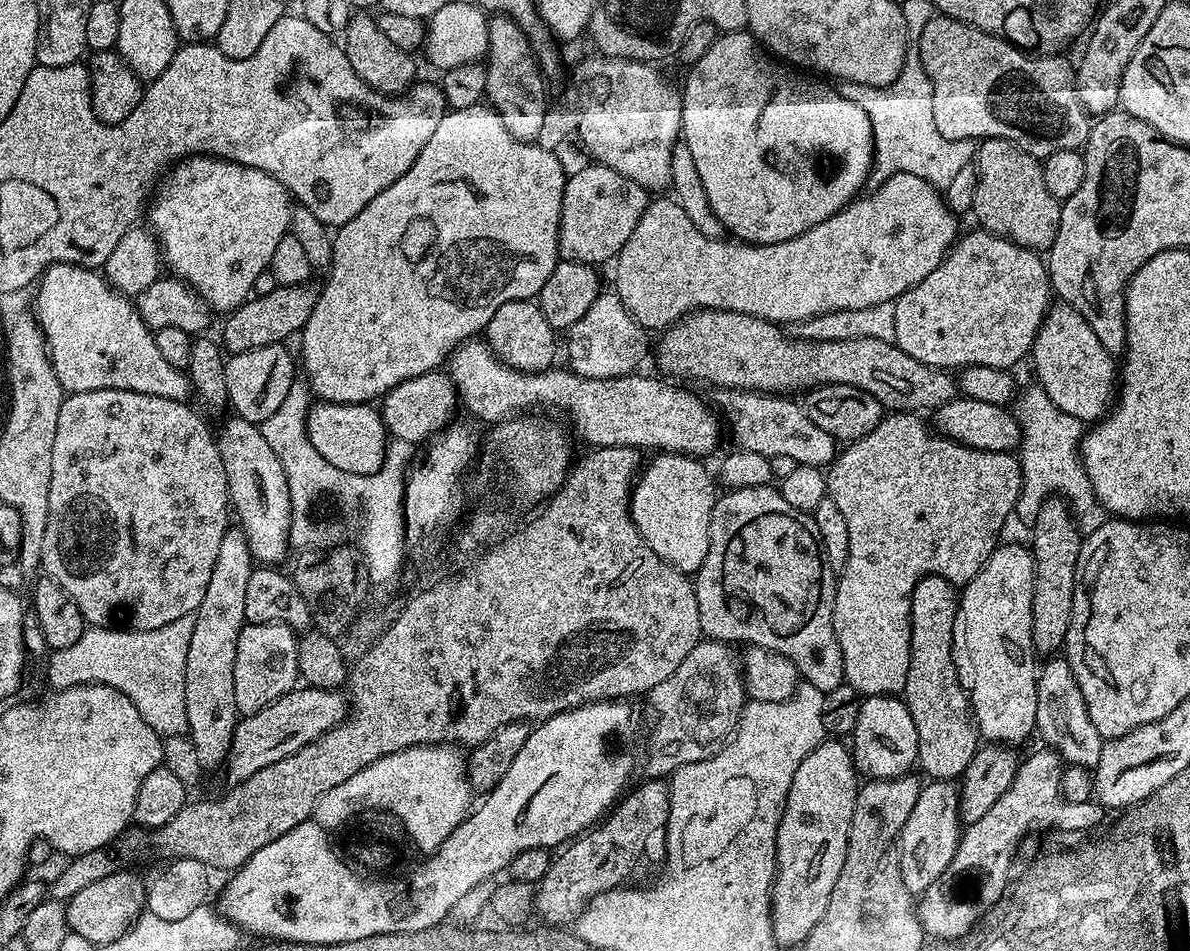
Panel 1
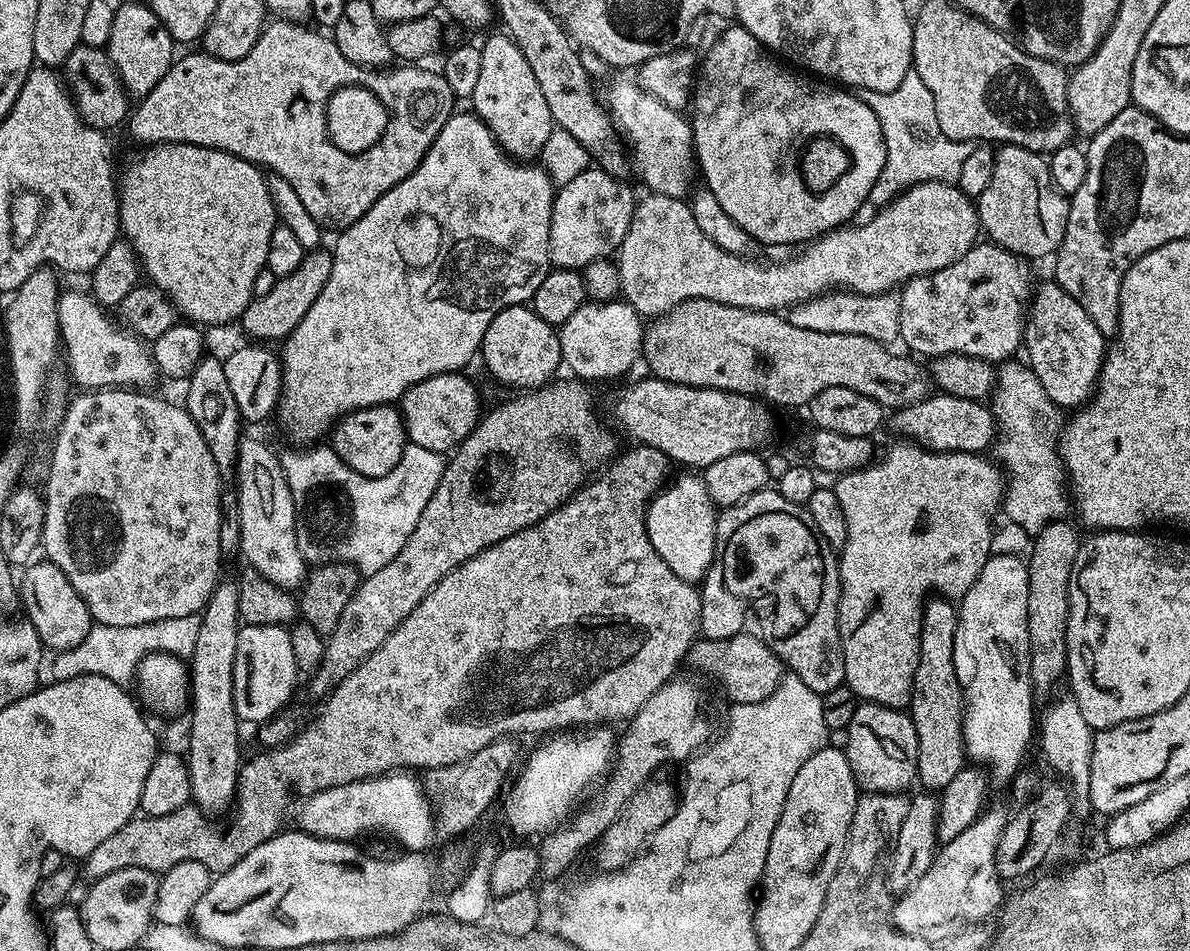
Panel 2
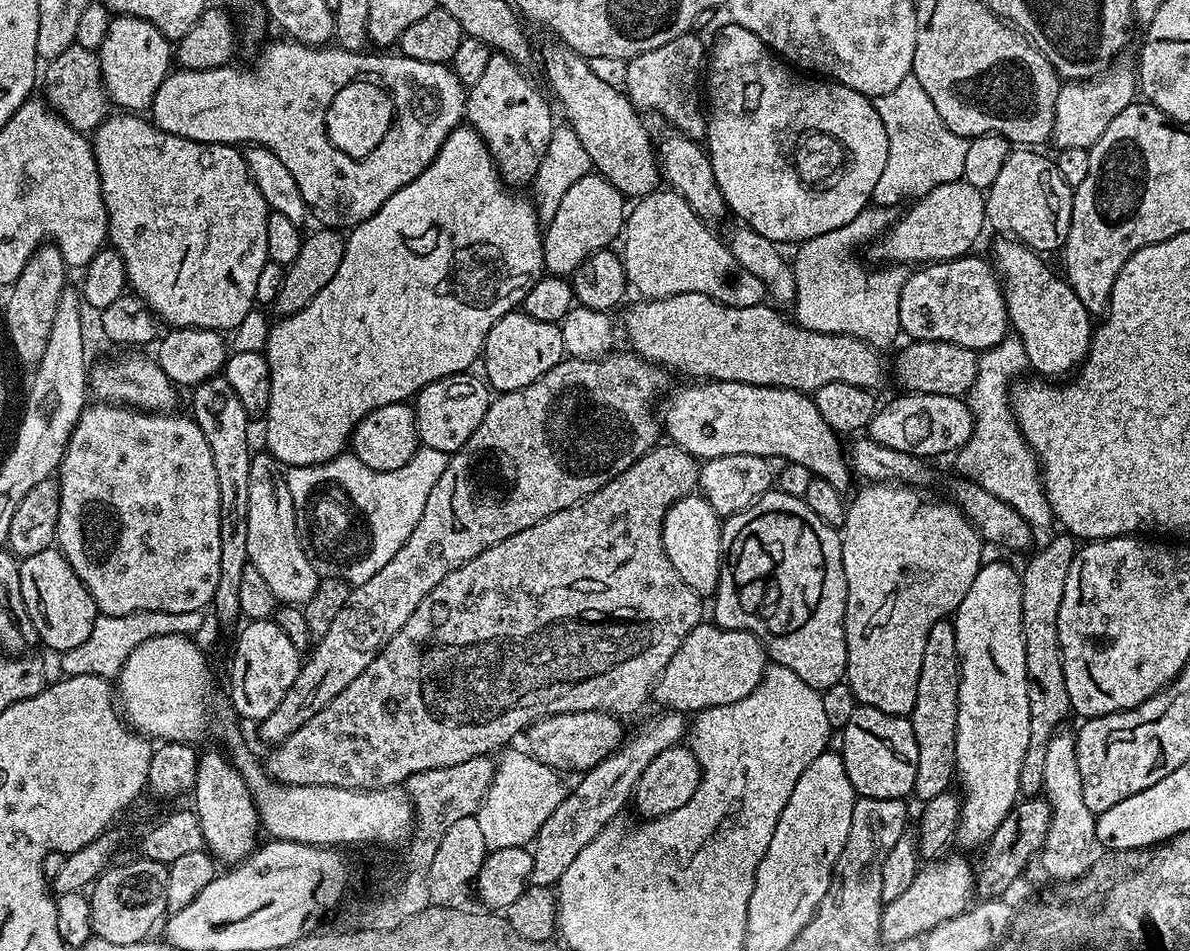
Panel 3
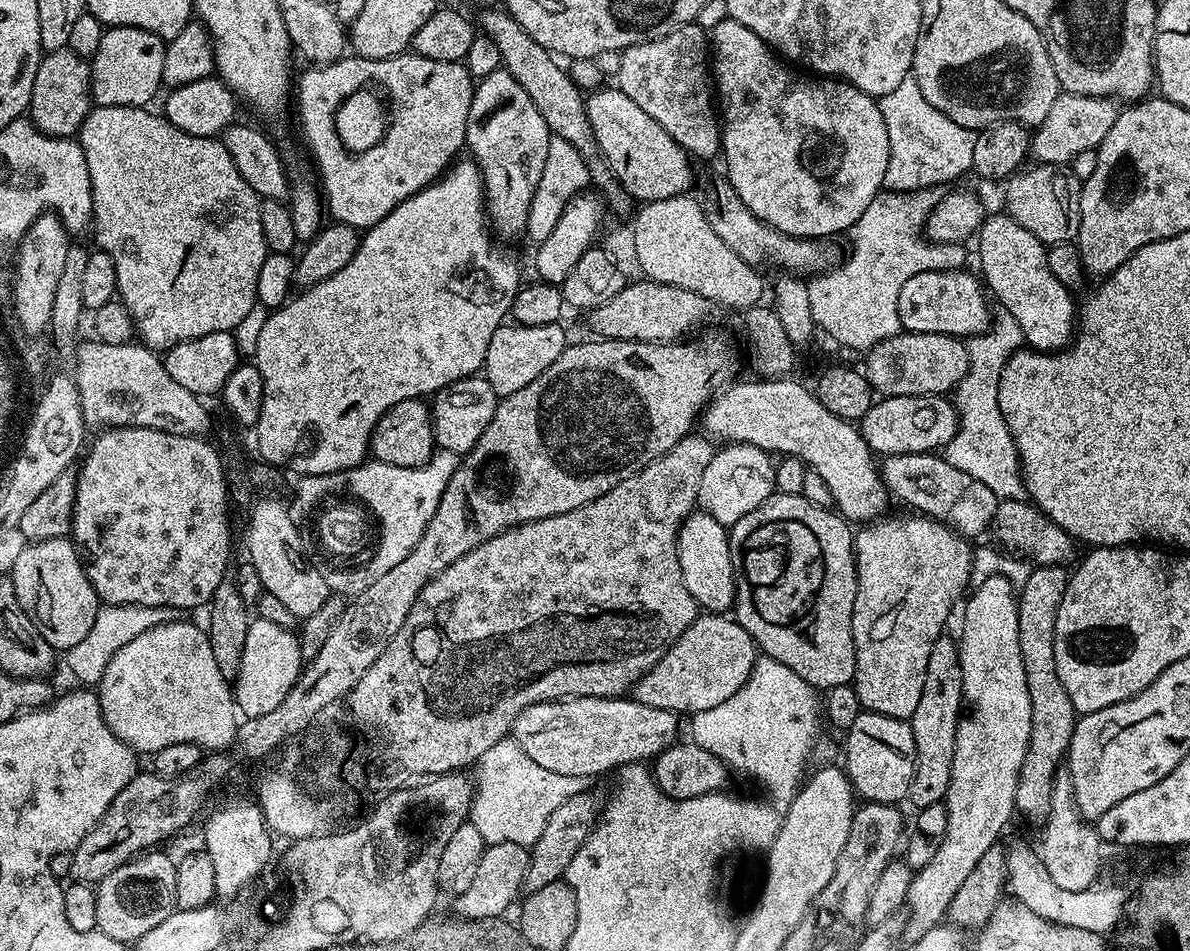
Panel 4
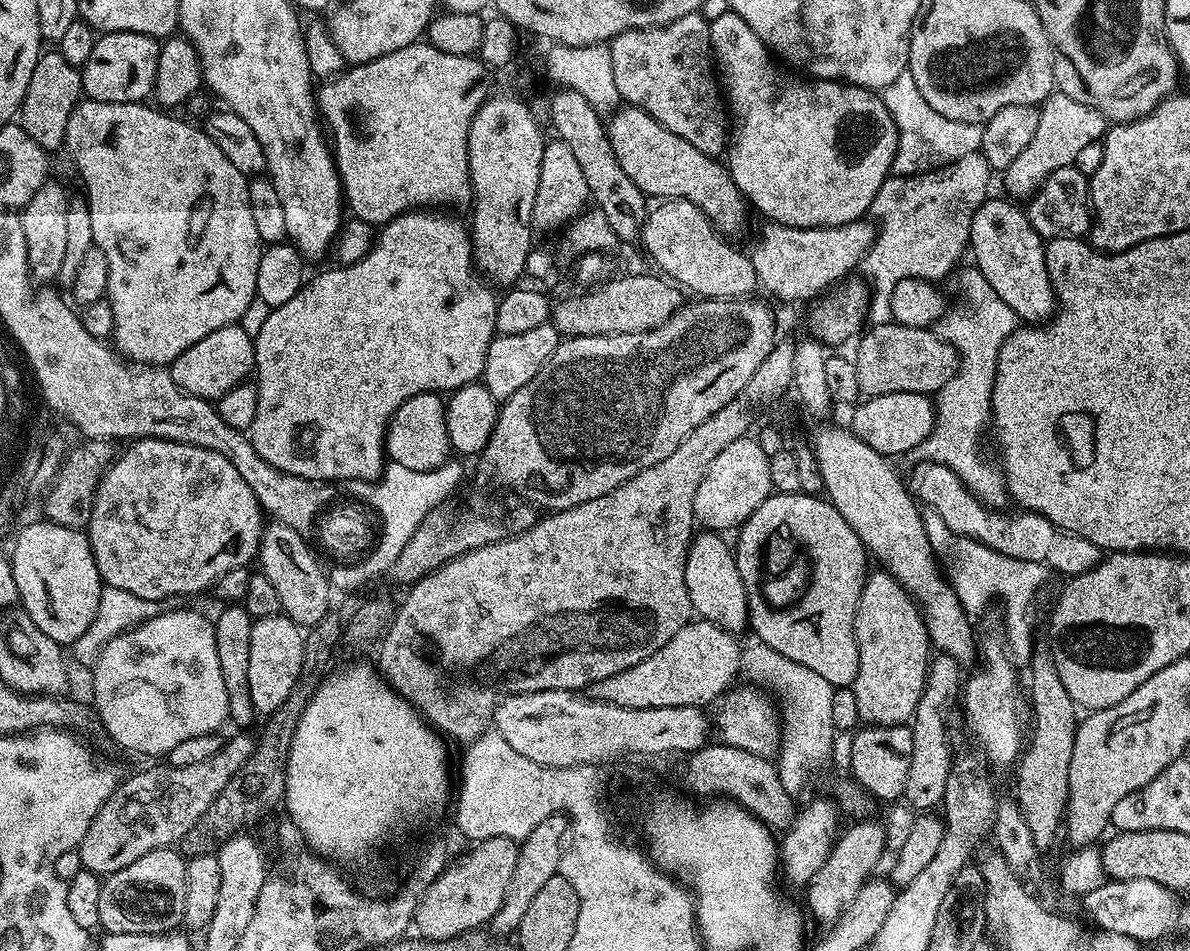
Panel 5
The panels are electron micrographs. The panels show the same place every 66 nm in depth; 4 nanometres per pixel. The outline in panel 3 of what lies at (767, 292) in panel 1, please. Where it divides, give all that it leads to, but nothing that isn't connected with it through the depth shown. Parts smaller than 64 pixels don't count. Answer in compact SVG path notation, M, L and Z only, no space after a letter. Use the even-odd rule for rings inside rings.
M961 178L946 182L927 192L911 205L904 217L897 219L872 246L876 262L891 262L896 266L923 266L957 260L973 251L980 231L985 231L985 193ZM657 190L648 196L639 197L631 205L624 221L622 244L624 252L622 259L627 276L627 283L640 291L641 297L649 300L666 298L674 294L706 294L714 298L719 304L729 304L735 308L754 306L765 299L766 289L762 281L754 278L750 270L746 270L730 254L727 243L720 240L711 232L709 225L701 220L700 215L689 206L679 192L671 190Z

